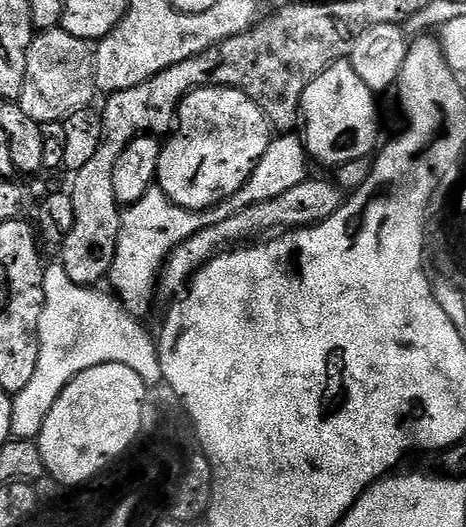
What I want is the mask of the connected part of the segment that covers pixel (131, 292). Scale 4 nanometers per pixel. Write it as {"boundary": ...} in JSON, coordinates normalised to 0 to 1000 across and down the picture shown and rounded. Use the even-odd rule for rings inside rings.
{"boundary":[[[597,254],[582,264],[575,285],[567,285],[567,300],[558,300],[532,345],[524,345],[524,353],[515,353],[506,368],[481,376],[433,402],[414,402],[395,391],[378,391],[378,383],[363,380],[348,357],[322,357],[296,383],[273,387],[260,397],[258,444],[232,526],[232,539],[245,545],[242,560],[283,602],[305,603],[330,569],[330,546],[335,554],[335,541],[341,537],[348,507],[356,503],[356,491],[386,459],[412,452],[412,444],[446,429],[464,429],[498,414],[498,406],[515,406],[515,398],[532,398],[532,391],[584,383],[584,376],[618,368],[618,361],[629,361],[633,353],[644,353],[644,345],[661,340],[663,326],[657,324],[665,317],[670,306],[650,260],[639,254]]]}

